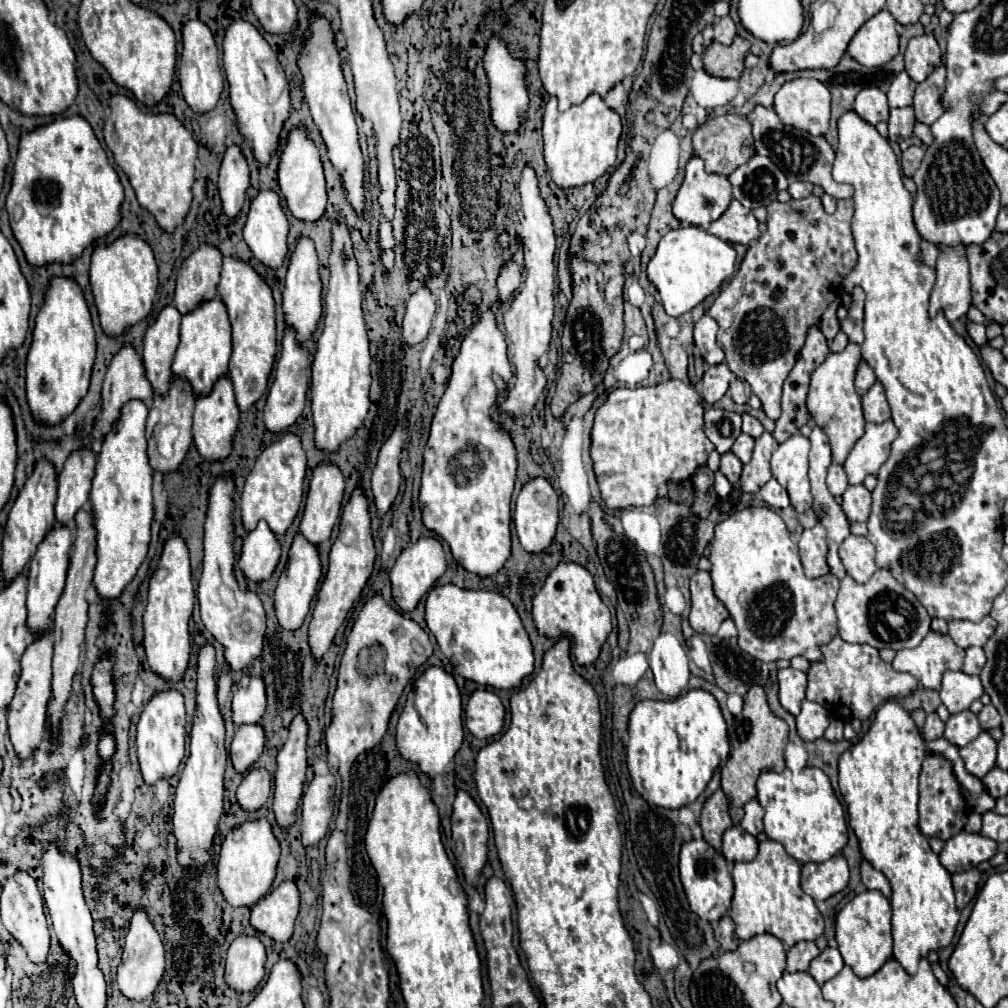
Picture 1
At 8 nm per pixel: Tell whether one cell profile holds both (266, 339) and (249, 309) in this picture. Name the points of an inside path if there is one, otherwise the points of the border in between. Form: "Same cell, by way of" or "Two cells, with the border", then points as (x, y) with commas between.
Same cell, by way of (262, 331)

